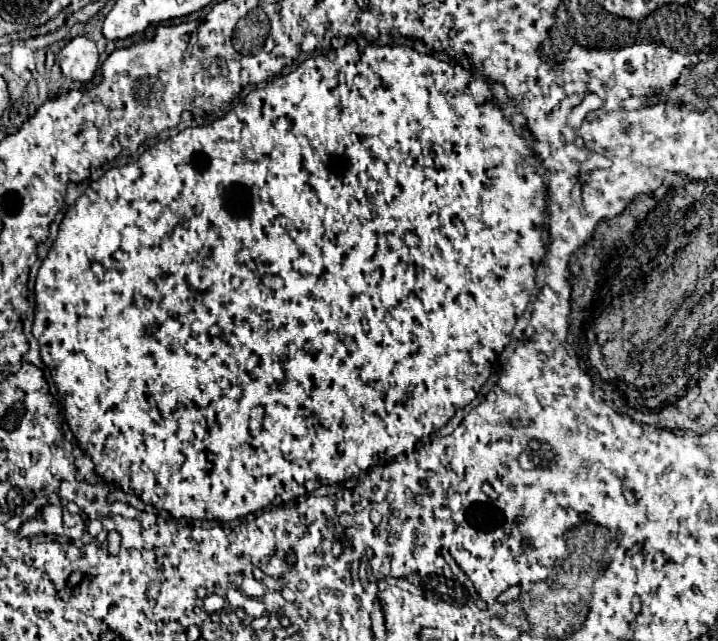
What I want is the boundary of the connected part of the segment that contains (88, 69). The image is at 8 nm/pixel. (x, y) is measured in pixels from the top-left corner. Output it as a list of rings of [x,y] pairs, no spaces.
[[[86,36],[72,38],[58,54],[64,76],[76,82],[90,82],[98,68],[96,44]]]

